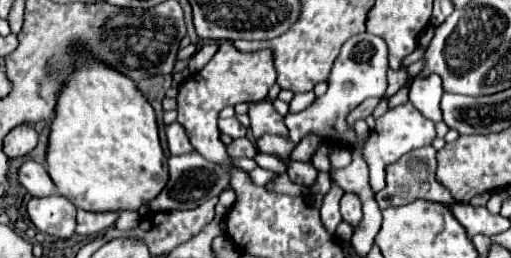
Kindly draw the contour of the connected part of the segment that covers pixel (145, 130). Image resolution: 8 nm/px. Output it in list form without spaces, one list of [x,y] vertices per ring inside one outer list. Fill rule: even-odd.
[[[87,51],[87,59],[81,65],[75,65],[71,79],[59,89],[45,161],[59,195],[67,195],[73,205],[85,211],[137,211],[143,203],[157,197],[167,183],[167,161],[159,143],[153,107],[131,79],[111,71],[111,67],[103,67],[103,63],[95,63],[91,51]]]

